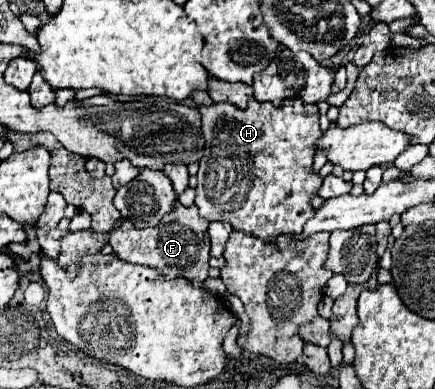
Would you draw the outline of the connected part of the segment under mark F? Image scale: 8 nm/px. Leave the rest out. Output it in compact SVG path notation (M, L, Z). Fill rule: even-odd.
M176 203L176 209L170 215L164 215L160 225L148 229L136 229L130 221L110 231L110 245L114 253L126 263L138 263L148 267L158 267L166 277L184 277L194 287L202 287L208 277L210 261L210 239L208 239L208 221L198 215L198 207L182 207Z

